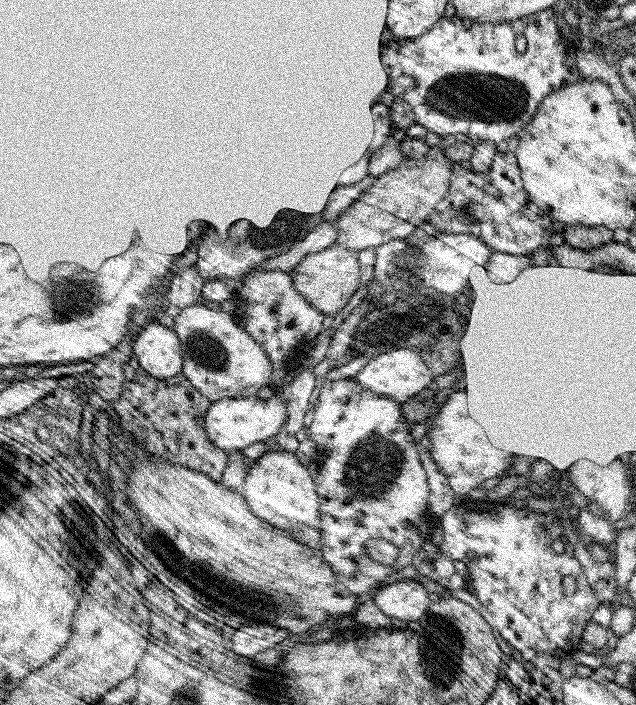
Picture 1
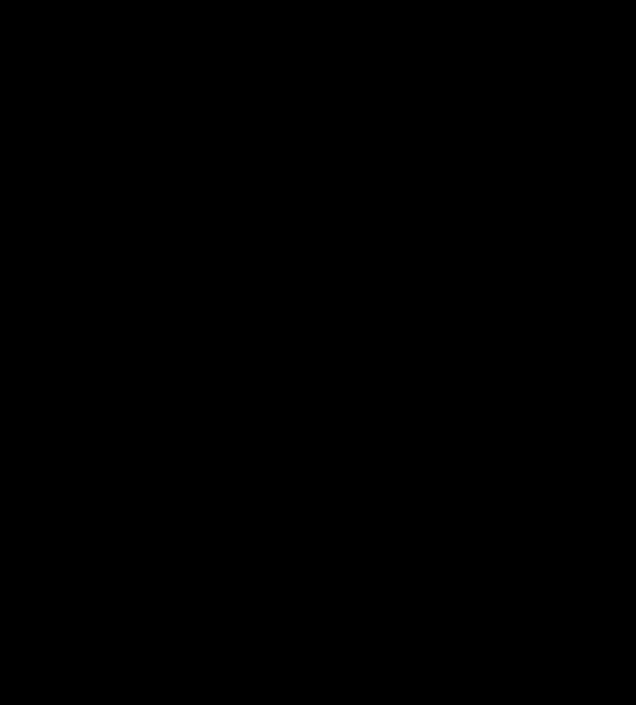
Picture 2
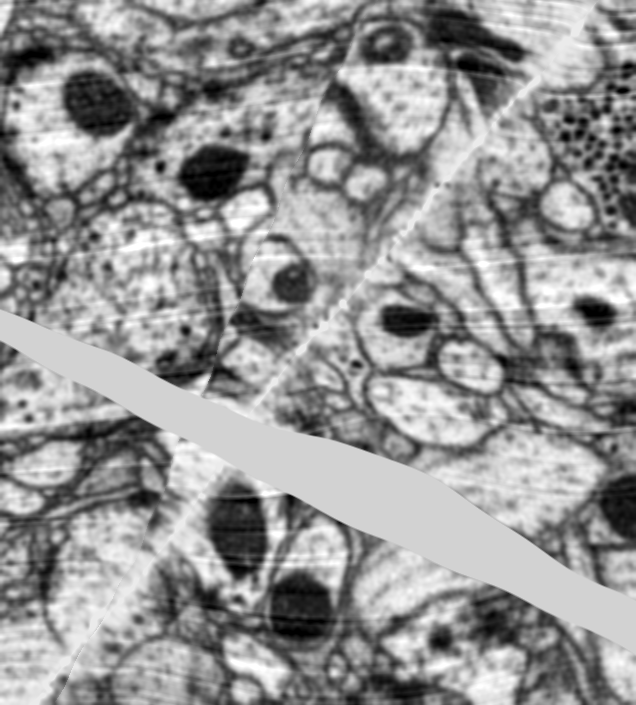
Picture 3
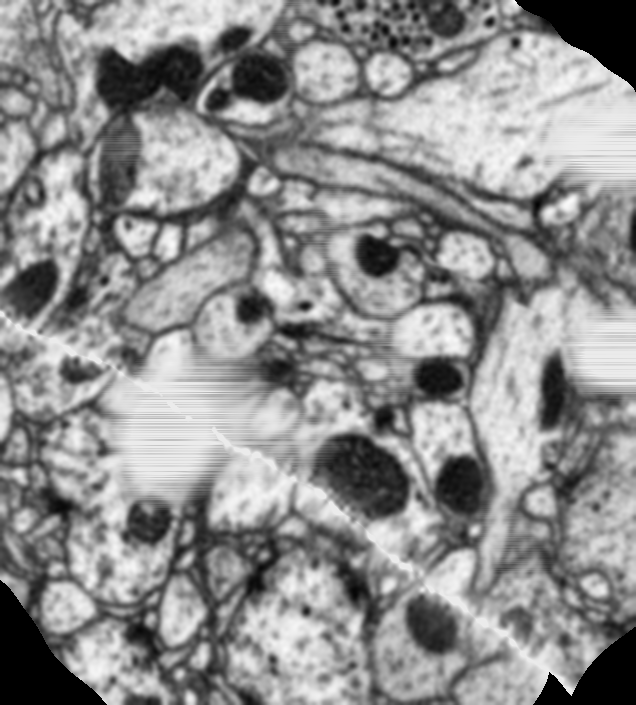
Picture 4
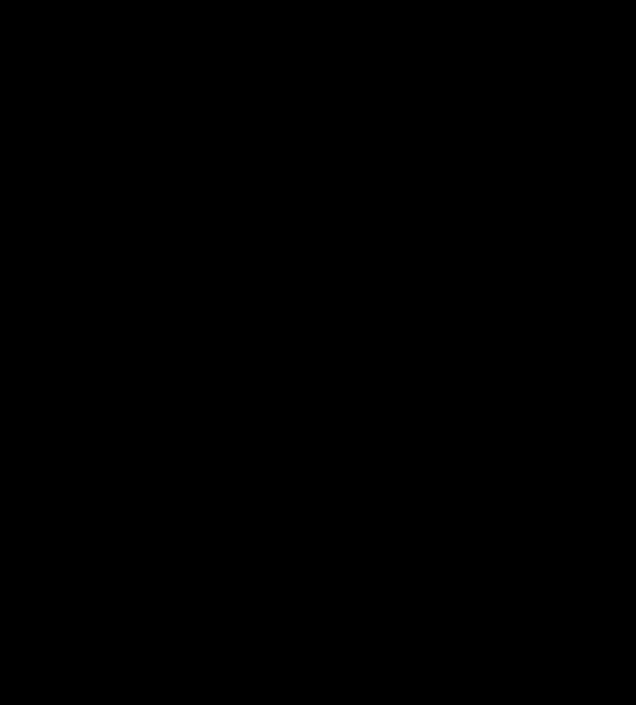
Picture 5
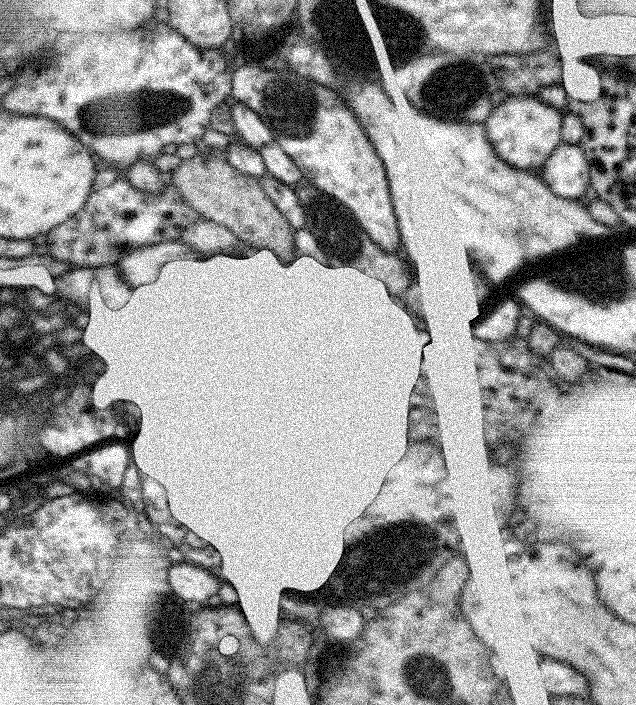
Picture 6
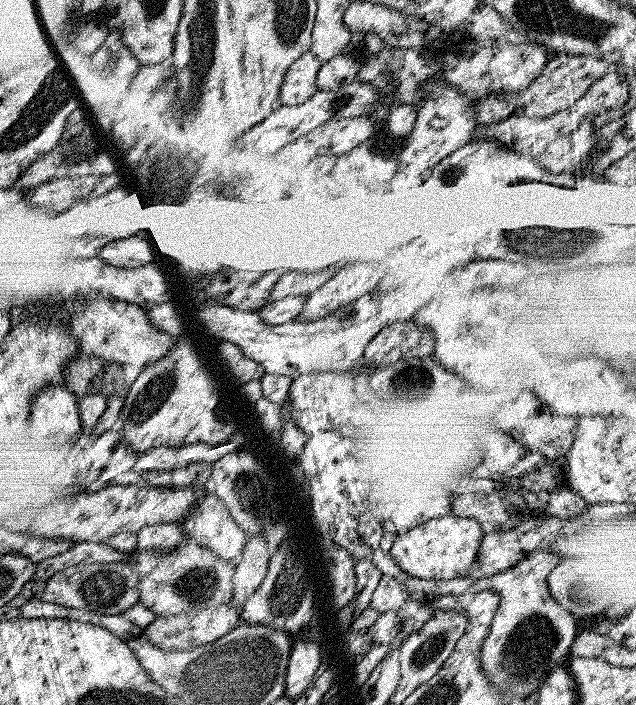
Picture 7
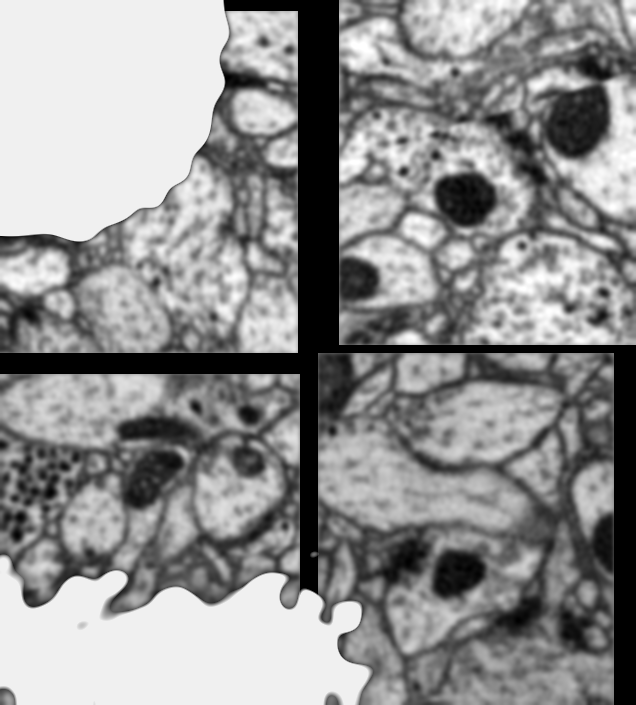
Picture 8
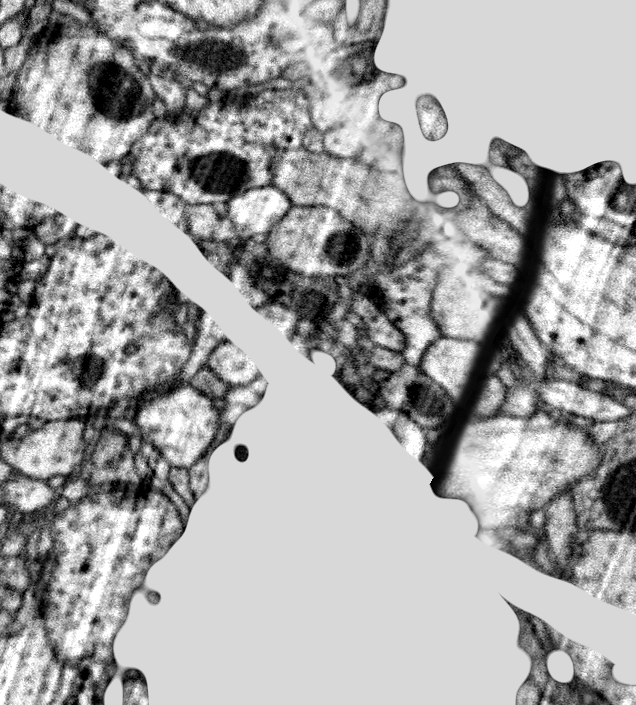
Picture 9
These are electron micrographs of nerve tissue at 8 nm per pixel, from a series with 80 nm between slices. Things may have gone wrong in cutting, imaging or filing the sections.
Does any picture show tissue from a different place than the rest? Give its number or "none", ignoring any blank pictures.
7

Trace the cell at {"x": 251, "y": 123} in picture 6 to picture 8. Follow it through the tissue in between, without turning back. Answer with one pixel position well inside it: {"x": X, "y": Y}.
{"x": 281, "y": 536}

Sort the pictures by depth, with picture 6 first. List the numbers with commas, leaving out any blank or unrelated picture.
6, 1, 4, 9, 3, 8

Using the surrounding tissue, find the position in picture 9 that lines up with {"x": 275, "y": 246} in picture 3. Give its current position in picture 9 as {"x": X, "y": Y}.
{"x": 315, "y": 216}

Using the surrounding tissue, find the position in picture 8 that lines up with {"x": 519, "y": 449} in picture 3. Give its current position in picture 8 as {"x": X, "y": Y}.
{"x": 380, "y": 448}

